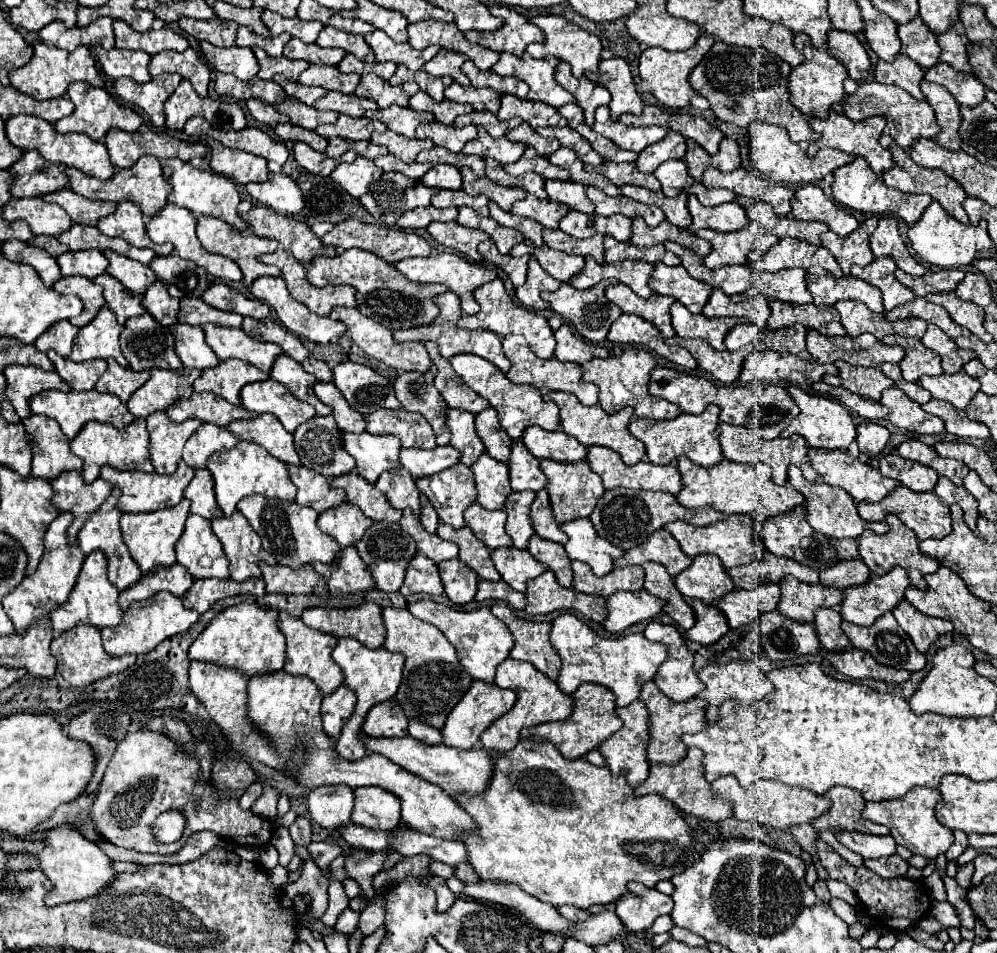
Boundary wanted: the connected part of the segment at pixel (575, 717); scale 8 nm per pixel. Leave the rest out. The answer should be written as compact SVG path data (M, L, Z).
M594 683L580 685L580 689L572 695L572 699L574 699L574 711L568 719L528 727L520 733L520 739L548 739L548 743L556 743L558 751L566 759L576 759L576 757L584 757L588 751L600 747L602 741L606 741L612 733L616 733L622 727L622 721L614 713L614 709L616 709L614 695L606 687L600 687Z

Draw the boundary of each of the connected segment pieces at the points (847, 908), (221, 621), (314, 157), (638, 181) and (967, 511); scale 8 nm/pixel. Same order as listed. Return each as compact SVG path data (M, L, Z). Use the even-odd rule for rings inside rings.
M832 898L830 903L832 910L848 925L857 921L857 914L855 908L850 904L839 898Z
M240 603L234 607L228 607L216 619L196 637L196 641L190 647L188 659L190 661L202 661L202 663L214 663L220 667L236 669L242 675L256 677L266 673L276 673L284 667L284 635L278 629L274 611L264 611L254 603Z
M296 141L294 143L294 157L296 157L298 165L302 165L306 171L310 171L314 175L320 175L320 177L328 177L340 163L344 163L344 161L350 163L356 157L356 153L354 151L346 151L340 159L332 159L332 157L326 157L324 153L314 151L306 143Z
M604 161L598 167L592 165L584 165L586 171L596 171L600 175L606 175L614 185L640 185L652 191L660 191L660 181L656 181L654 175L644 175L642 171L638 171L638 167L634 163L612 163L612 161Z
M940 477L938 485L934 487L934 493L936 493L946 505L958 503L958 505L964 509L964 521L966 521L966 525L968 525L972 531L976 531L976 519L978 519L976 499L974 499L964 487L956 487L950 479Z

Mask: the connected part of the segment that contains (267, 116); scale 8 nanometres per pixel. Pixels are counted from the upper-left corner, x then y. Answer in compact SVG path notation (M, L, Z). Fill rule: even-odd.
M248 99L248 101L246 101L246 107L248 107L250 115L252 115L256 121L264 123L264 125L276 127L278 123L288 123L288 117L286 117L286 115L278 113L278 111L276 111L272 105L268 105L268 103L260 103L260 99Z

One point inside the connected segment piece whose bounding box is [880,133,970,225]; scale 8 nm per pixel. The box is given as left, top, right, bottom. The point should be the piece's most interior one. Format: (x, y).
(907, 176)

